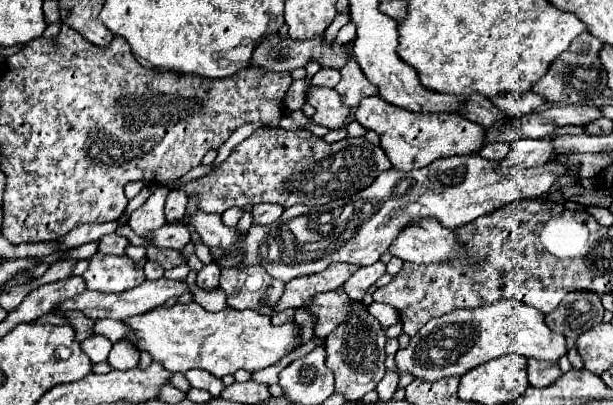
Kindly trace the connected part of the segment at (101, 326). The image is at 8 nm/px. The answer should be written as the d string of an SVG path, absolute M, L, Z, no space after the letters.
M106 318L97 320L93 331L95 334L103 335L115 343L129 332L129 328L123 321Z

